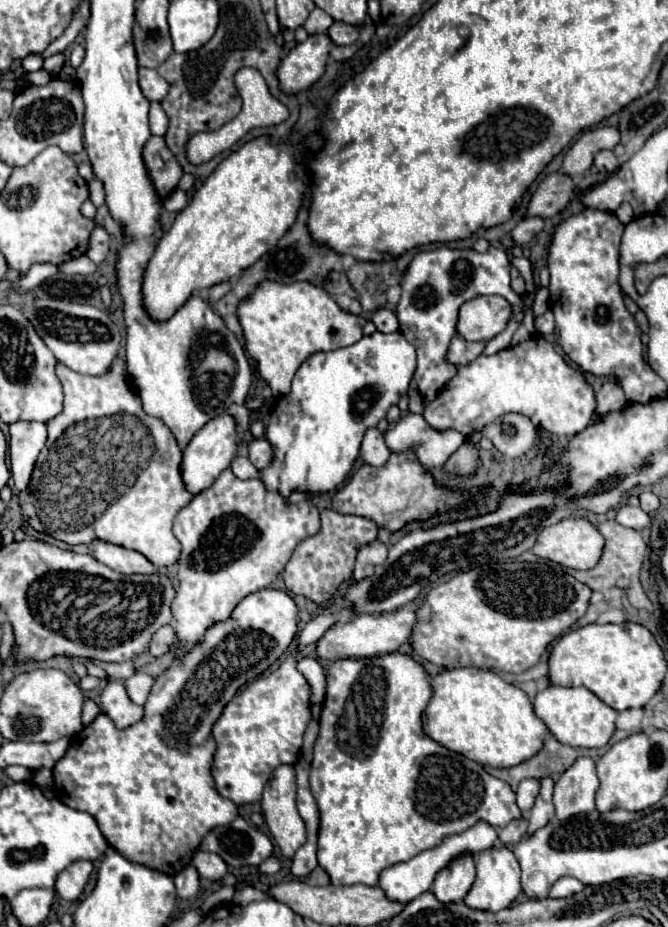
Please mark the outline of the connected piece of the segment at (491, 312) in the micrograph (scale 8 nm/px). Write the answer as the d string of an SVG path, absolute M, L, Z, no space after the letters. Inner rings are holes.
M475 297L459 309L457 331L467 341L489 341L507 327L511 317L513 309L503 297Z

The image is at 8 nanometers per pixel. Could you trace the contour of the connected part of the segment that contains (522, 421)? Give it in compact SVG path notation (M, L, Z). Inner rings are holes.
M509 413L471 435L471 441L477 443L481 437L491 439L495 449L501 451L505 457L521 457L533 447L537 429L527 417Z

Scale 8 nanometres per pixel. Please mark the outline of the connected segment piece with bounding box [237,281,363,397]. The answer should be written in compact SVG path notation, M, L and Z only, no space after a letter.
M261 281L255 293L239 305L237 315L245 333L247 351L257 361L259 375L269 383L273 397L289 393L295 371L309 355L341 349L363 337L361 317L339 309L327 291L307 281L291 285Z

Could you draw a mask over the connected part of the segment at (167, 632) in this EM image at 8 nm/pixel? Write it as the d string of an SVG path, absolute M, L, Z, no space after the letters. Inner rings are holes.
M163 625L163 627L153 635L153 639L151 639L151 647L149 647L151 655L153 655L153 657L163 657L163 655L173 647L175 637L177 637L177 635L175 635L173 627L171 627L171 625Z

